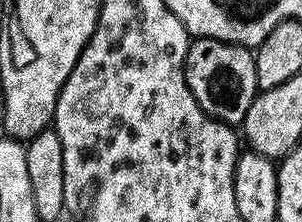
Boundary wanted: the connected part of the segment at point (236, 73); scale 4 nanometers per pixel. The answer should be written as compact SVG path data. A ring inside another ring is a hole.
M195 38L187 47L183 71L197 104L206 114L210 114L219 122L242 123L243 117L249 112L259 90L259 81L255 71L255 56L248 47L234 46L232 42L222 42L216 38Z

